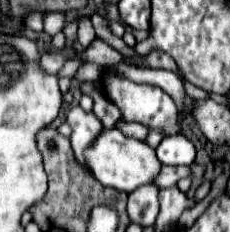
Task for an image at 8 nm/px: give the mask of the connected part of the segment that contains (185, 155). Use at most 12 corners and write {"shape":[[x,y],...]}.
{"shape":[[176,133],[162,139],[162,165],[192,165],[196,149]]}

